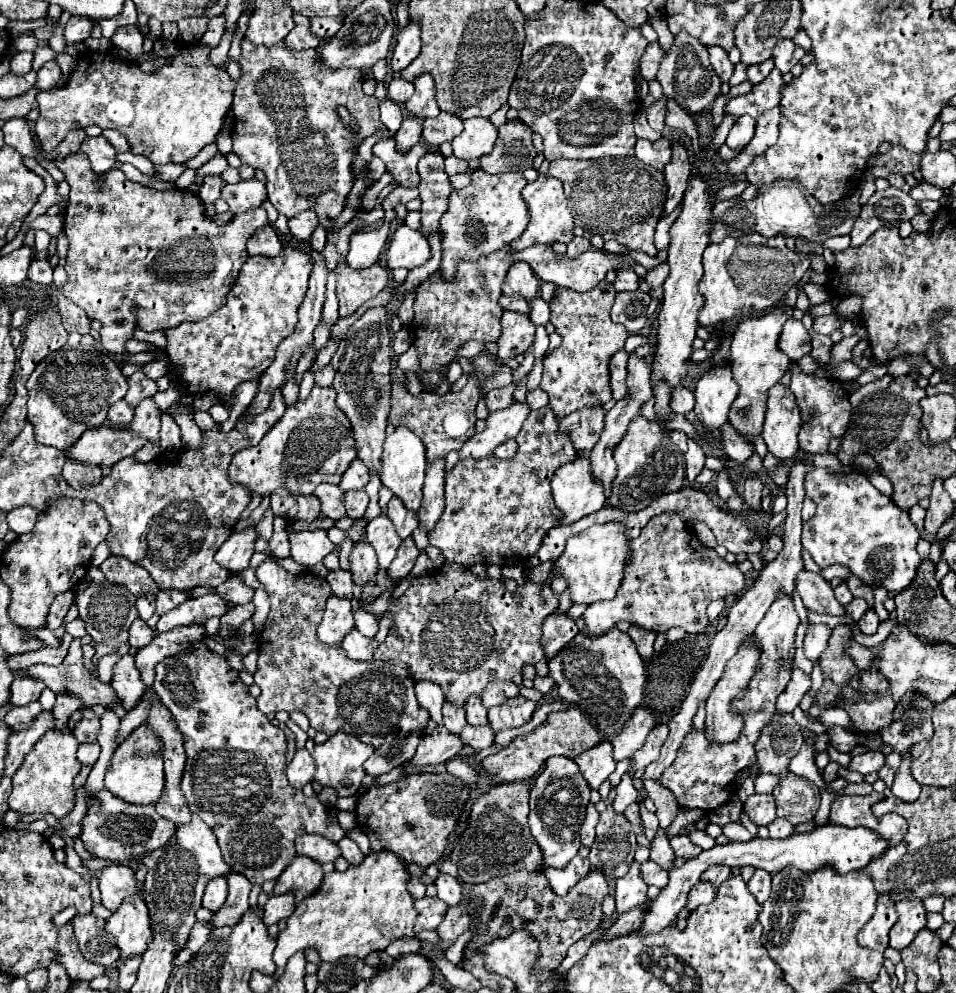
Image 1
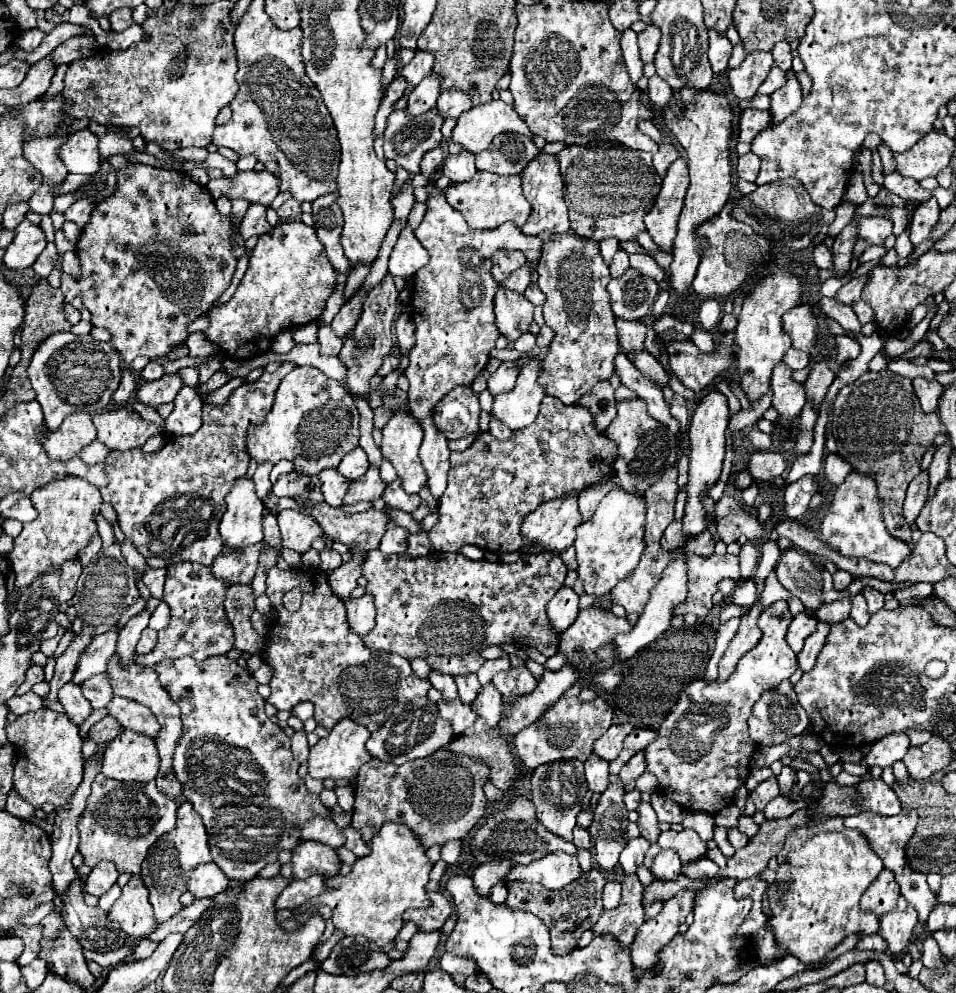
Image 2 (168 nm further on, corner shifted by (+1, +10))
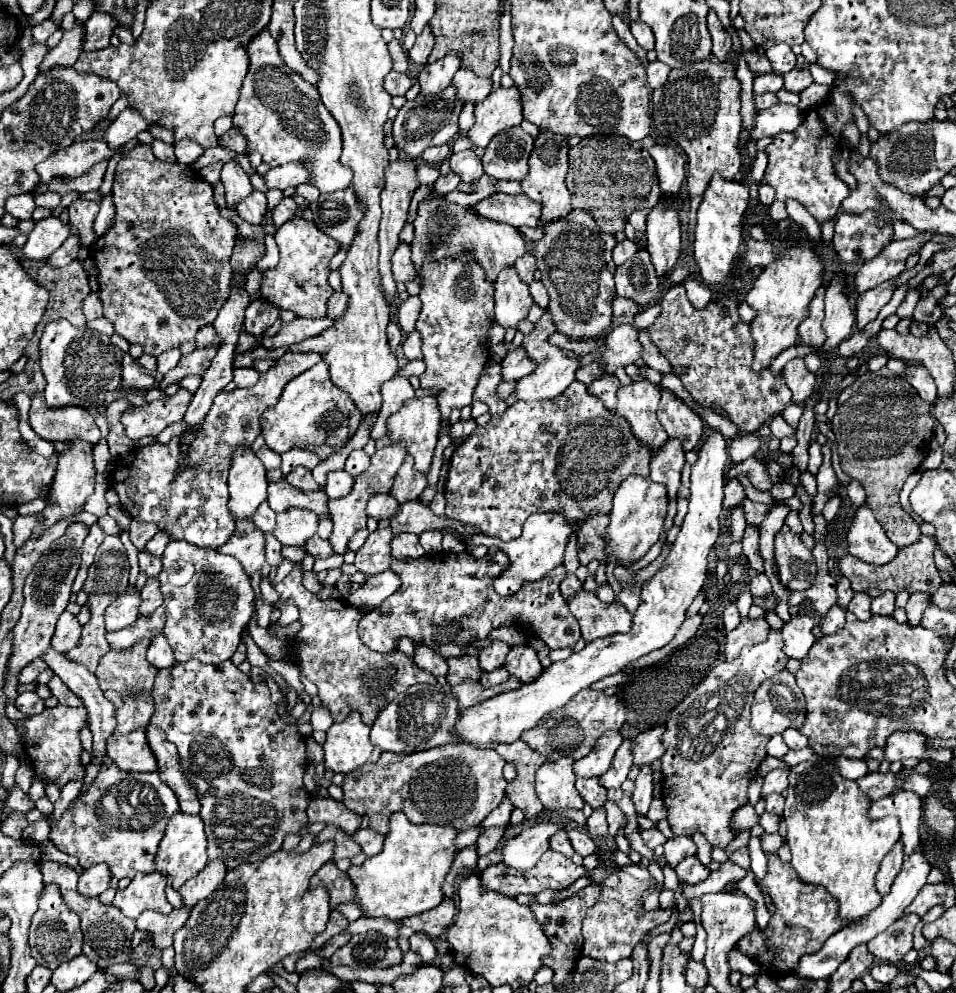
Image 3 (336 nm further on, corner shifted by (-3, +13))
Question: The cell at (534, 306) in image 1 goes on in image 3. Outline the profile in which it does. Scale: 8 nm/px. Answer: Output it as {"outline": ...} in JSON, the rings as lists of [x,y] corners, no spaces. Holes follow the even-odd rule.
{"outline":[[[534,281],[530,285],[530,295],[532,295],[534,303],[538,303],[542,309],[548,307],[548,293],[546,293],[546,287],[542,285],[542,281]]]}

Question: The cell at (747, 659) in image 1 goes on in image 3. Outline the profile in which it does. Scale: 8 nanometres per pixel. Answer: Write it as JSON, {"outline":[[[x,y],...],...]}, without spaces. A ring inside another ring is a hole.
{"outline":[[[746,619],[746,621],[742,621],[726,637],[726,661],[736,659],[744,645],[762,643],[768,637],[768,633],[770,633],[770,627],[768,627],[766,619]]]}

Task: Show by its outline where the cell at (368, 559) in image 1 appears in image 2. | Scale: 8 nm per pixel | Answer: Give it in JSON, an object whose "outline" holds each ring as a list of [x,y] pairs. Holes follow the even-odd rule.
{"outline":[[[302,502],[310,508],[310,514],[324,532],[334,540],[348,546],[352,554],[364,554],[368,550],[376,550],[380,538],[386,530],[388,518],[382,510],[368,510],[362,514],[344,514],[338,508],[322,504]]]}

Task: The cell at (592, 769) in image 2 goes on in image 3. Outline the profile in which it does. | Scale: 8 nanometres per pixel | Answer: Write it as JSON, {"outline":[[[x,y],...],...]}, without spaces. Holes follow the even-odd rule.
{"outline":[[[578,779],[576,789],[582,795],[584,803],[588,803],[592,809],[598,809],[606,801],[606,789],[600,787],[598,779]]]}

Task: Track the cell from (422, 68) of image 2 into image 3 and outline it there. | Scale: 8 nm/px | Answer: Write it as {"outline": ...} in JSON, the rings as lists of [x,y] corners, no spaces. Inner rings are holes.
{"outline":[[[426,25],[424,31],[416,37],[416,43],[414,43],[414,47],[408,51],[408,55],[410,55],[410,59],[412,59],[414,63],[424,65],[426,59],[428,59],[428,55],[430,55],[430,51],[432,51],[432,47],[434,47],[434,35],[432,35],[432,31],[430,31],[430,25]]]}

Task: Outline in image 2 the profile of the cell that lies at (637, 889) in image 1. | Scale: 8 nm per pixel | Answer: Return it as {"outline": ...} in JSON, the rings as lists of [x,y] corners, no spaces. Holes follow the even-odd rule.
{"outline":[[[634,838],[630,840],[622,854],[620,854],[620,866],[624,870],[624,876],[632,876],[636,874],[636,868],[640,864],[644,864],[644,856],[646,856],[646,850],[650,848],[650,842],[644,842],[644,838]]]}

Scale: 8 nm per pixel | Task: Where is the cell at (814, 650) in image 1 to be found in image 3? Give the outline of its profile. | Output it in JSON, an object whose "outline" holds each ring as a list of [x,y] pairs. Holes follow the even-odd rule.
{"outline":[[[794,615],[784,627],[782,627],[782,639],[784,639],[784,655],[790,659],[804,659],[808,655],[810,647],[814,645],[816,637],[812,635],[814,619],[806,615]]]}

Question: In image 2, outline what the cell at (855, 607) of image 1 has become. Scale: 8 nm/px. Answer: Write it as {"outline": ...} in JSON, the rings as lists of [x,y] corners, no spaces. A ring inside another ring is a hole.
{"outline":[[[846,596],[846,598],[840,598],[836,602],[830,602],[830,604],[824,604],[816,610],[816,616],[818,620],[822,622],[828,622],[828,624],[836,624],[836,622],[842,622],[850,616],[850,610],[852,610],[852,598]]]}

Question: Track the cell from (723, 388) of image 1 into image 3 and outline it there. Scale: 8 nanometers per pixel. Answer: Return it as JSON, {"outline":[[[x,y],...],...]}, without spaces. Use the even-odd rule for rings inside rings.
{"outline":[[[710,431],[704,439],[698,461],[692,465],[692,485],[690,485],[690,509],[674,541],[668,557],[656,575],[642,585],[640,605],[632,619],[632,629],[624,635],[610,635],[602,639],[594,639],[586,643],[582,651],[574,651],[566,661],[552,663],[534,683],[526,683],[524,687],[508,693],[500,693],[492,699],[480,701],[468,709],[460,709],[458,721],[452,733],[462,743],[470,743],[474,747],[496,747],[500,743],[514,743],[520,739],[522,731],[532,729],[538,721],[550,711],[564,707],[578,691],[590,687],[606,675],[614,675],[624,671],[632,661],[662,649],[668,645],[680,625],[686,619],[686,611],[692,599],[704,585],[704,577],[708,573],[708,555],[720,535],[720,513],[722,513],[722,491],[724,491],[724,469],[728,465],[728,447],[726,439],[718,431]]]}

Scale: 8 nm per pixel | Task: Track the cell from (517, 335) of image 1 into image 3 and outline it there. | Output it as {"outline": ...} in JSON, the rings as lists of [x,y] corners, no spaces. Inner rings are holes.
{"outline":[[[506,267],[500,271],[498,281],[494,285],[496,293],[496,321],[502,327],[514,327],[518,321],[526,319],[530,305],[534,303],[528,291],[528,285],[518,277],[514,267]]]}

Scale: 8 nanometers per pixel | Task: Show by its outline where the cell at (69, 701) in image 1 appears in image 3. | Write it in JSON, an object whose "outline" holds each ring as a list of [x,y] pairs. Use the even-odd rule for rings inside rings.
{"outline":[[[126,587],[124,593],[120,593],[104,611],[106,629],[116,631],[122,627],[132,625],[138,619],[138,607],[140,607],[140,591],[136,587]]]}

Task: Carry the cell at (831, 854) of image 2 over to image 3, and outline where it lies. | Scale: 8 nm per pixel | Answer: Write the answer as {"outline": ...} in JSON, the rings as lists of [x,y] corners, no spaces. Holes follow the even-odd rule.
{"outline":[[[818,759],[818,761],[804,761],[790,769],[788,775],[788,795],[786,795],[786,807],[784,807],[784,821],[788,827],[786,841],[792,851],[792,867],[796,869],[800,881],[822,885],[840,905],[840,919],[854,921],[858,917],[868,915],[872,909],[876,909],[882,903],[882,895],[878,893],[874,885],[874,877],[878,873],[878,867],[892,849],[892,845],[900,839],[900,825],[896,817],[884,817],[884,819],[870,819],[870,797],[860,791],[856,781],[848,781],[840,775],[834,763],[830,759]]]}

